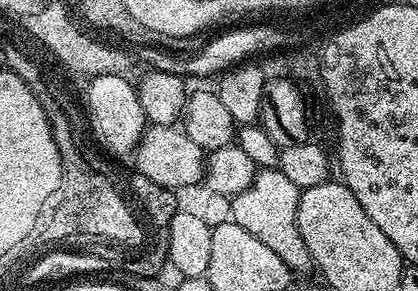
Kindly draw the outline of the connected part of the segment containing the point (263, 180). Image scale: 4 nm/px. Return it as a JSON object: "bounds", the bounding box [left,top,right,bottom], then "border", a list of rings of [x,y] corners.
{"bounds":[231,167,313,275],"border":[[[279,167],[270,169],[257,168],[254,179],[246,191],[242,191],[237,197],[232,198],[232,216],[231,221],[238,227],[250,231],[254,239],[262,239],[282,263],[292,270],[293,274],[304,275],[307,269],[313,268],[312,256],[302,243],[302,231],[298,231],[298,203],[302,190],[294,187],[286,175],[282,175]]]}

